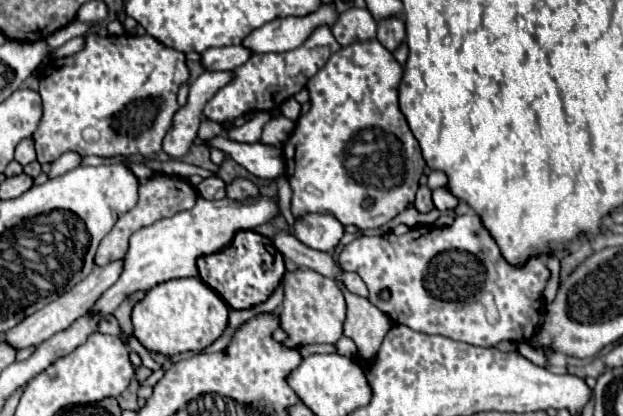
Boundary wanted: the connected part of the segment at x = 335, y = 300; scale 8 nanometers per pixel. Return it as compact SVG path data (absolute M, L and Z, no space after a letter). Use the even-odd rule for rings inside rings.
M298 269L286 273L284 279L284 303L280 307L280 327L288 333L284 345L302 347L308 343L336 343L344 335L346 301L334 279L328 279L310 269Z

